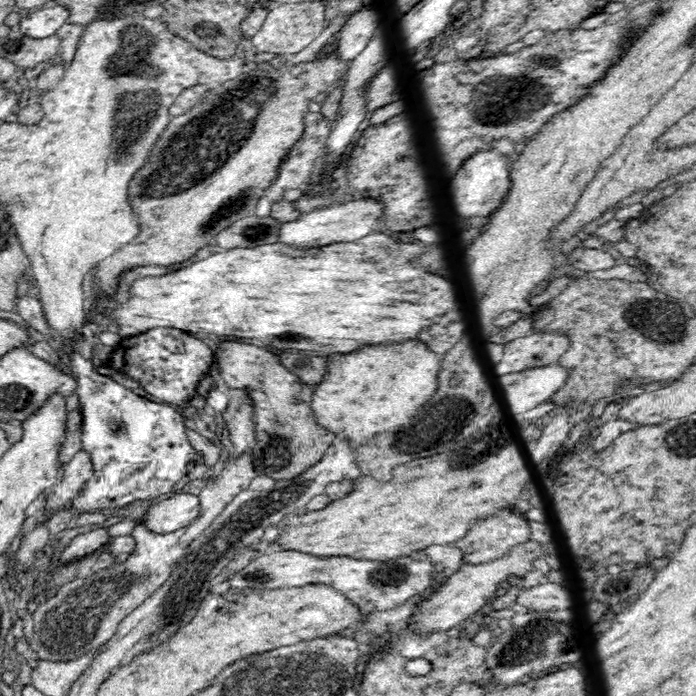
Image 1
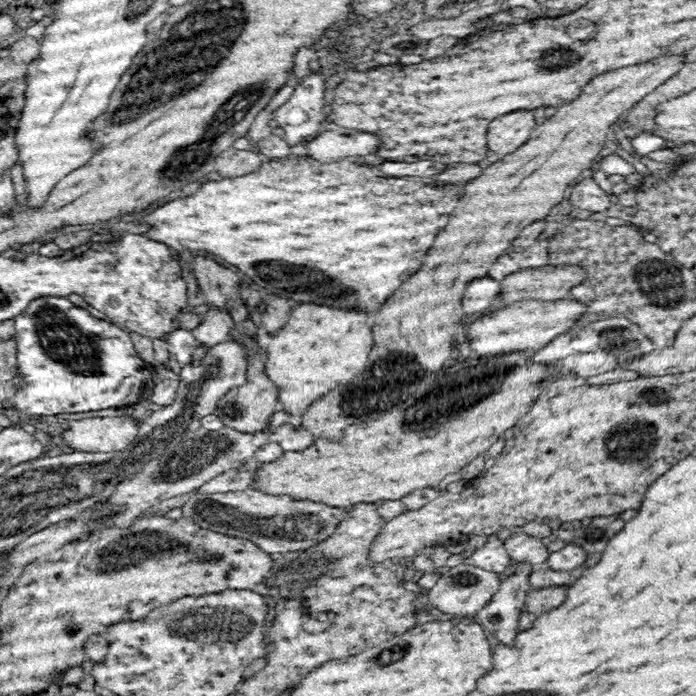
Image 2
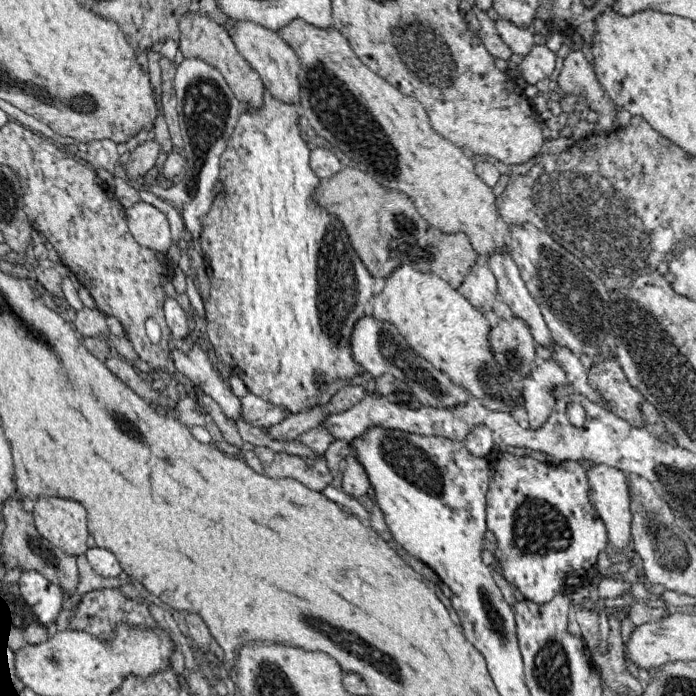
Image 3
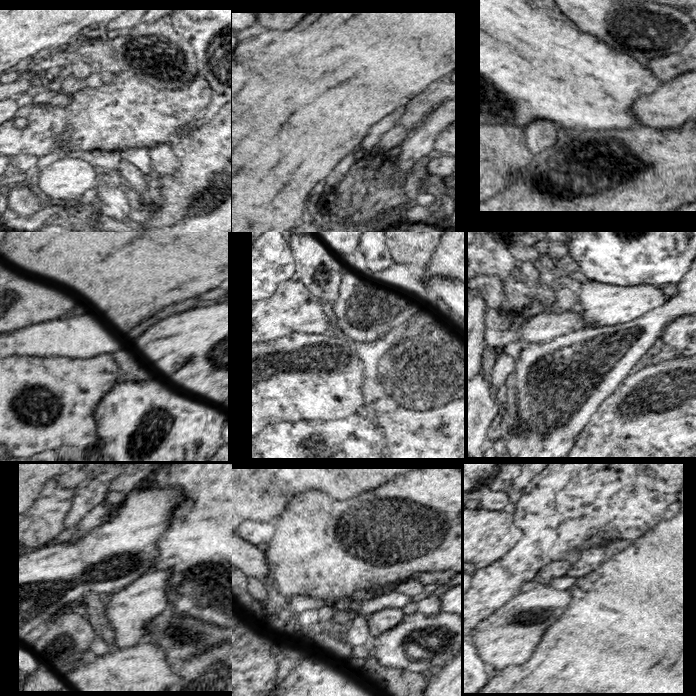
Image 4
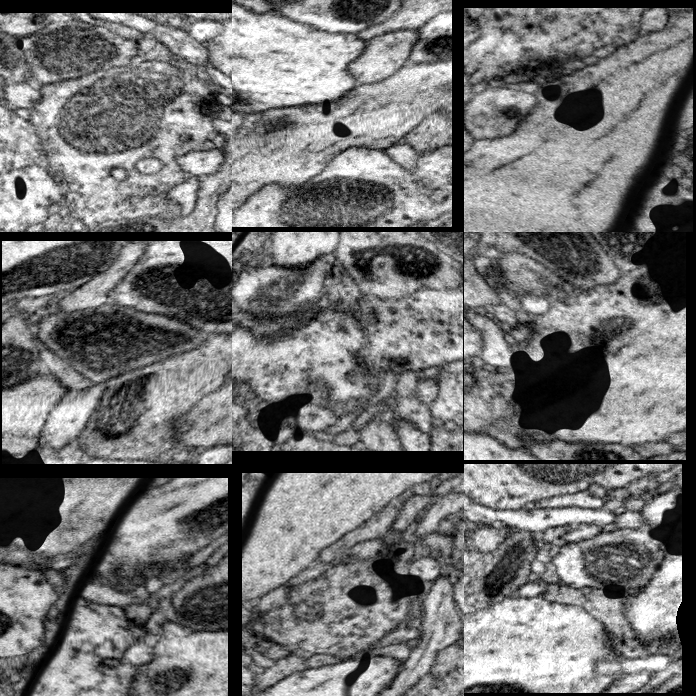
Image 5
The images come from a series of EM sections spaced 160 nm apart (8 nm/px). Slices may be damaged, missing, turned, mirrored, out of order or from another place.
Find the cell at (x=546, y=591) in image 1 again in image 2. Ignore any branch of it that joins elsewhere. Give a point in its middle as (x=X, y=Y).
(x=491, y=556)

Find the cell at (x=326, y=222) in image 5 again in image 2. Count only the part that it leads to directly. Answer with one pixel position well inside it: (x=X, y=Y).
(x=571, y=451)

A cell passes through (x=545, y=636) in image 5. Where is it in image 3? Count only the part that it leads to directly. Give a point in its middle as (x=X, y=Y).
(x=656, y=64)

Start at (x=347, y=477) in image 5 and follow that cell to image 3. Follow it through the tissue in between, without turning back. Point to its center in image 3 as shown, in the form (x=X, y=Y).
(x=209, y=533)

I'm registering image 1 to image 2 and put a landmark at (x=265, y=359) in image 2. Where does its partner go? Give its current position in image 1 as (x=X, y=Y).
(x=306, y=416)

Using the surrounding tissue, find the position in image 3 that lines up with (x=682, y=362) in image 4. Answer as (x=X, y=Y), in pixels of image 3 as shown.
(x=668, y=404)

